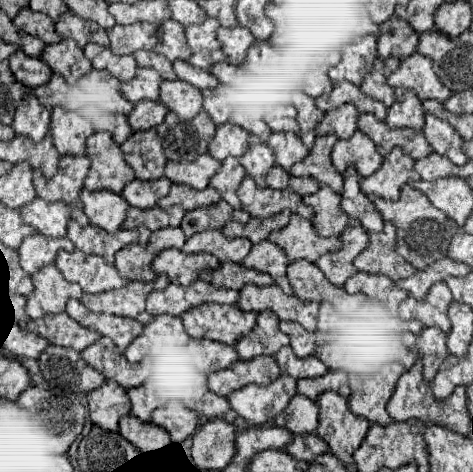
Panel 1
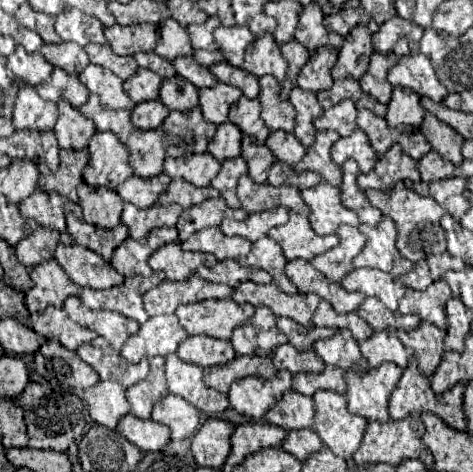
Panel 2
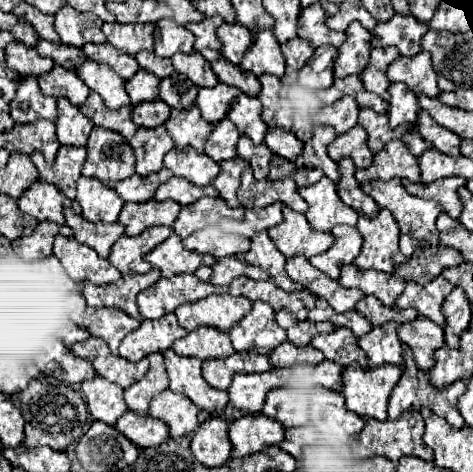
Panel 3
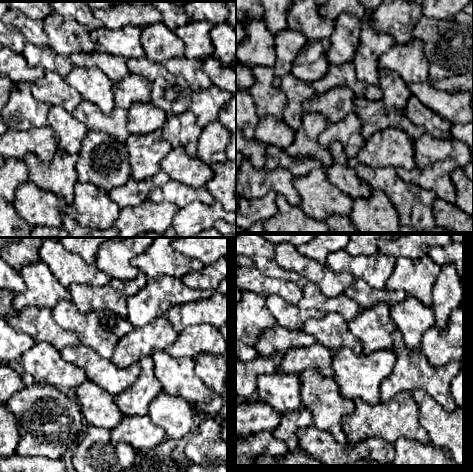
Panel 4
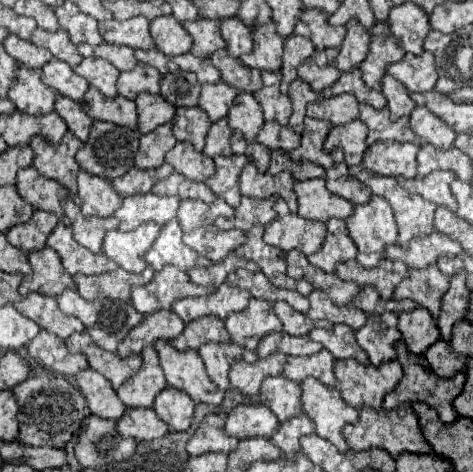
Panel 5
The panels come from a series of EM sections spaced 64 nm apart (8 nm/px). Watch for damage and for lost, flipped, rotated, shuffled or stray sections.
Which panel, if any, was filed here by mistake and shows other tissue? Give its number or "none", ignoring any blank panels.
none

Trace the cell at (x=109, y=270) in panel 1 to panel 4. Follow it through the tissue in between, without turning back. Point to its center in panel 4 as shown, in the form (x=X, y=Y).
(x=68, y=269)

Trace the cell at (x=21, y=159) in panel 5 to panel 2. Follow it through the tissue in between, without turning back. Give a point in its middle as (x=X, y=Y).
(x=20, y=181)

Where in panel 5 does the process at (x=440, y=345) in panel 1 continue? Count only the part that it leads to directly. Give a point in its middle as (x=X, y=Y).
(x=420, y=330)

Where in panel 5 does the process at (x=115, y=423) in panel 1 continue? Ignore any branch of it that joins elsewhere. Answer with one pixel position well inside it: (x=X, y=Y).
(x=103, y=400)

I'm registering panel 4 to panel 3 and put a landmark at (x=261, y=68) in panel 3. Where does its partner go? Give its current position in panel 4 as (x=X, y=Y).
(x=253, y=62)

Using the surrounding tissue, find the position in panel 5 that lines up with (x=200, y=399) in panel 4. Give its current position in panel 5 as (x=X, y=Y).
(x=205, y=395)

